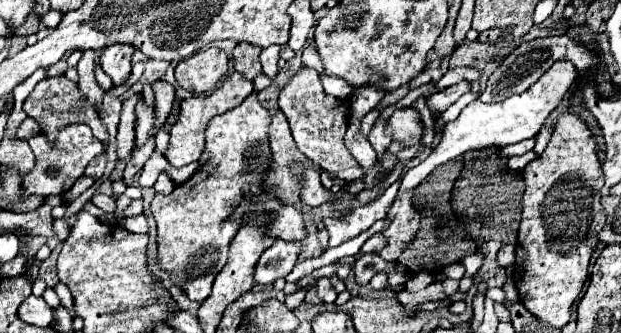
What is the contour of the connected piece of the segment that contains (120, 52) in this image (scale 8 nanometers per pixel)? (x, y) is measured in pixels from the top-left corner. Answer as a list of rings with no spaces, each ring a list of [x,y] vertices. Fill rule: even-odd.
[[[111,45],[103,53],[103,71],[113,79],[113,85],[125,85],[131,75],[131,55],[135,47],[131,45]]]

